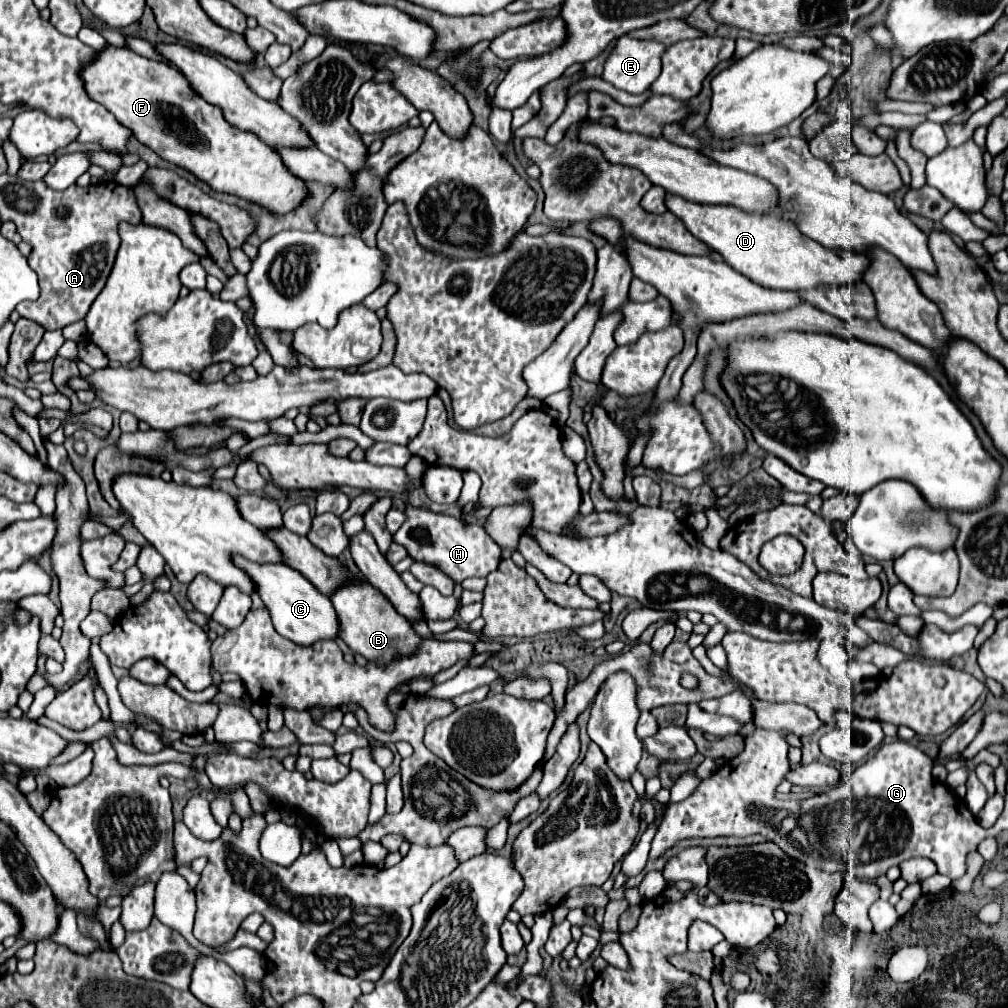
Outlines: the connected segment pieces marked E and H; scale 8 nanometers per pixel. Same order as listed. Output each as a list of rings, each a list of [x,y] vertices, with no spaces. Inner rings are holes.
[[[631,37],[617,39],[603,65],[603,79],[627,93],[639,95],[659,77],[661,53],[665,45],[657,41],[639,41]]]
[[[407,505],[405,517],[405,523],[397,529],[393,539],[407,547],[409,555],[415,561],[433,563],[457,583],[461,583],[467,577],[487,577],[493,569],[497,569],[497,563],[501,561],[501,547],[485,533],[481,525],[473,523],[465,527],[461,519],[437,515],[425,507],[413,505]]]

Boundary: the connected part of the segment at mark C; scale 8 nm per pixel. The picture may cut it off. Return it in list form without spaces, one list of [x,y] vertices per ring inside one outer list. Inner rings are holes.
[[[235,557],[235,563],[249,571],[249,577],[257,585],[257,593],[269,609],[279,635],[305,647],[311,647],[315,641],[339,639],[339,619],[331,599],[321,595],[321,591],[317,591],[299,571],[285,565],[257,565],[241,557]]]

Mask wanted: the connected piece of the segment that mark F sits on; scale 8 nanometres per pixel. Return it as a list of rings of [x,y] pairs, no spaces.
[[[107,47],[97,55],[95,63],[87,65],[81,71],[81,77],[85,81],[85,89],[89,97],[101,103],[103,107],[107,107],[119,119],[121,125],[133,131],[133,135],[143,145],[151,147],[161,159],[191,171],[197,179],[205,181],[213,191],[247,199],[267,209],[273,215],[287,215],[295,211],[309,197],[305,181],[297,179],[295,175],[289,175],[289,169],[285,167],[285,163],[281,163],[281,157],[273,147],[265,145],[257,135],[249,131],[241,131],[231,123],[227,123],[221,107],[213,107],[211,103],[205,103],[205,99],[201,99],[201,95],[197,95],[189,87],[189,81],[175,67],[145,59],[125,47],[123,49]]]

